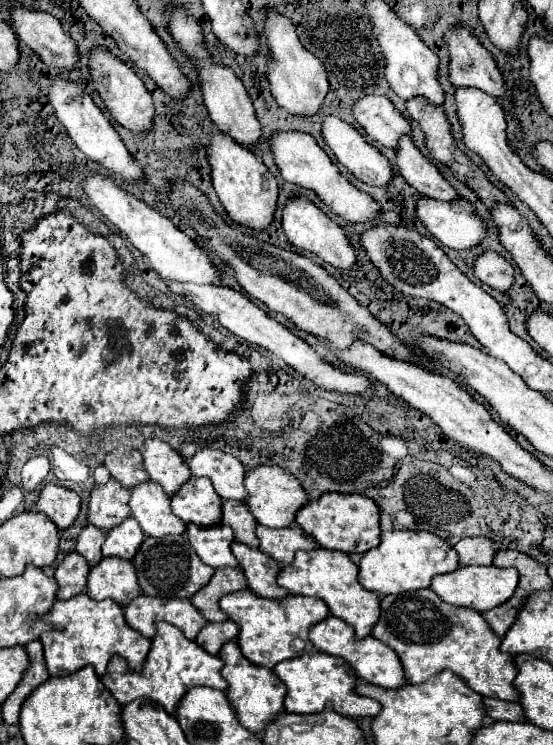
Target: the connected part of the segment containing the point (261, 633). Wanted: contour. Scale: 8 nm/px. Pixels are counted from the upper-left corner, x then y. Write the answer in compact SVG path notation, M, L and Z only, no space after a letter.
M252 590L234 592L220 600L220 608L240 626L238 646L242 654L256 666L274 668L278 662L316 652L316 646L308 640L308 630L328 618L328 606L318 598L288 596L282 600L268 600L256 596Z

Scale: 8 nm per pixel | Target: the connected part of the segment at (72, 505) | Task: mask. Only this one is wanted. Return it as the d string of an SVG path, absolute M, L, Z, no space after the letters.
M46 484L36 502L36 510L44 512L60 530L70 528L80 512L80 496L58 484Z

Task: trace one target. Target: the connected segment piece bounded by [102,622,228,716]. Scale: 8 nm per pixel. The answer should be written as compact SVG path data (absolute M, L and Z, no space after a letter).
M158 622L156 636L152 638L152 650L146 658L144 670L130 672L126 662L120 656L112 656L112 660L108 664L108 672L102 676L102 682L122 706L130 704L132 700L144 698L156 706L162 706L168 714L174 716L180 700L184 698L184 694L190 688L210 686L210 688L218 688L218 690L228 690L228 682L220 674L222 666L224 666L224 662L218 656L204 652L204 648L200 648L196 642L188 640L180 632L180 628L176 628L174 624L168 624L168 622Z

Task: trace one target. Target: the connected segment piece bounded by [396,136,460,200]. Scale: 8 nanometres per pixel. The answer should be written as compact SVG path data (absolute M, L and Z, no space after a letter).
M402 136L398 154L398 170L404 176L404 180L414 186L422 196L434 198L434 200L456 200L460 194L456 188L442 176L438 166L426 158L420 148L412 142L410 136Z

